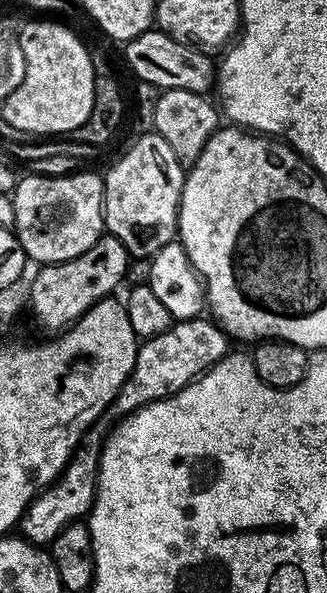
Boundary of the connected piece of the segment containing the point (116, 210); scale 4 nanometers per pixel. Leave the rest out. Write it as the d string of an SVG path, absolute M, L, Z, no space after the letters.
M147 132L116 163L104 179L104 225L128 250L133 259L151 259L178 234L180 197L185 167L174 156L170 144L154 132Z

